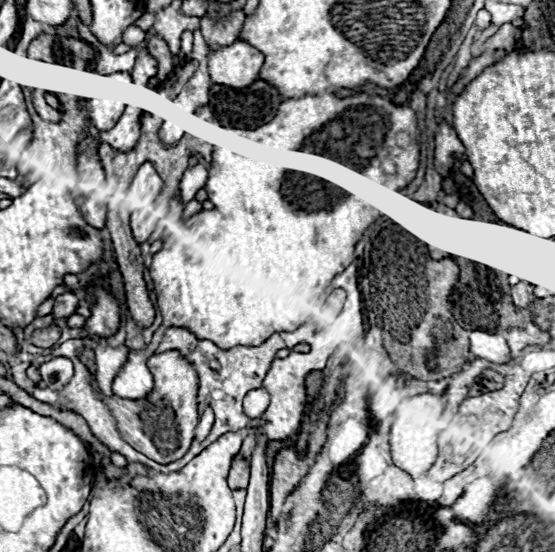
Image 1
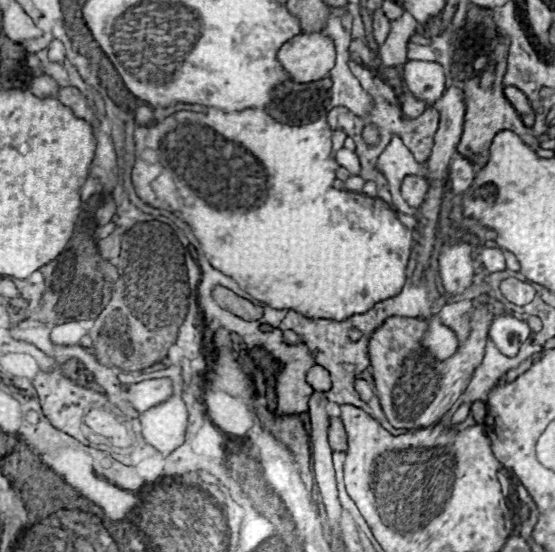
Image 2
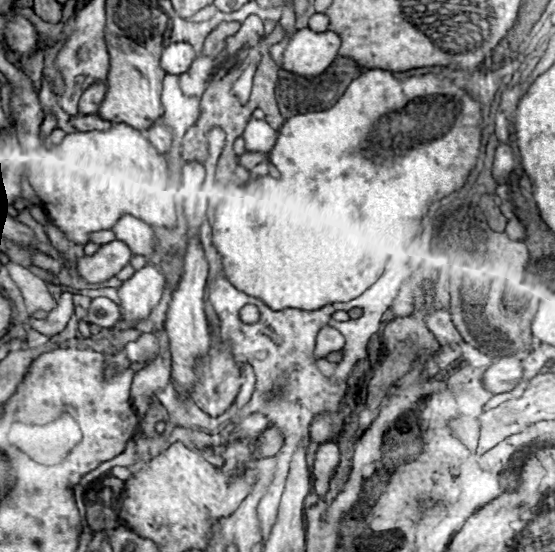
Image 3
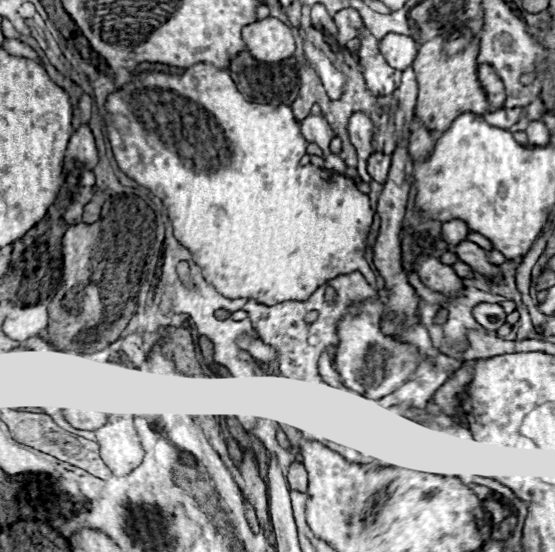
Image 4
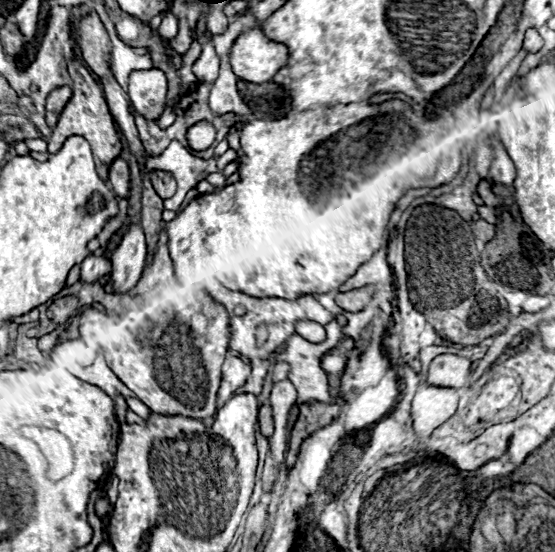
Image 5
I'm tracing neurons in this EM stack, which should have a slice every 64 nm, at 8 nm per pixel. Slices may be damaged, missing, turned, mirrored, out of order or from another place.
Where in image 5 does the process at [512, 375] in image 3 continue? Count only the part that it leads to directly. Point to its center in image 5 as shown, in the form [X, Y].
[445, 370]

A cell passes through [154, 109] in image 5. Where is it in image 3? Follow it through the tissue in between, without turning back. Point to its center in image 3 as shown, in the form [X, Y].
[176, 60]

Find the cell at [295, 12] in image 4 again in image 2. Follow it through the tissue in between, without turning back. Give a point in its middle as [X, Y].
[310, 11]

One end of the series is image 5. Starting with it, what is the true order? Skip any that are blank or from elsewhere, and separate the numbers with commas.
5, 2, 1, 4, 3

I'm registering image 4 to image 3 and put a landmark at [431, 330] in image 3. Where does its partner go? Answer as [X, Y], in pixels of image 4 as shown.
[148, 333]

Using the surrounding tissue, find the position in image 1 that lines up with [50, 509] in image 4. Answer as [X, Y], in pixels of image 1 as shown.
[495, 512]

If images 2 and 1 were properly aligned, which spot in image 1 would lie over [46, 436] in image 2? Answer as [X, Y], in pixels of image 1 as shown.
[521, 434]

